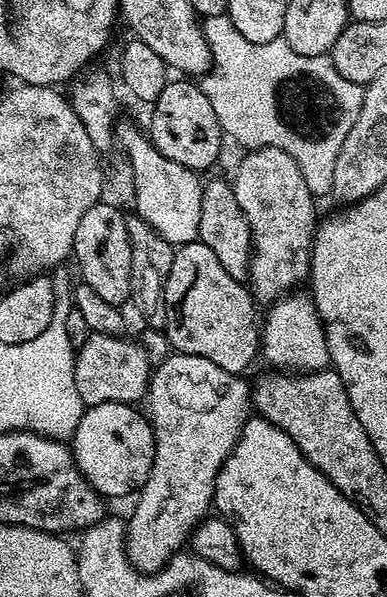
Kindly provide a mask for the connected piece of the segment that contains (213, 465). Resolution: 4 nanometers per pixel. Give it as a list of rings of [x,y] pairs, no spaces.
[[[171,353],[171,358],[166,358],[162,363],[153,367],[150,375],[150,389],[144,399],[145,405],[150,405],[148,409],[148,418],[152,431],[152,453],[154,459],[150,465],[148,472],[148,480],[137,491],[138,503],[134,506],[134,511],[131,512],[130,518],[126,522],[126,557],[130,559],[131,567],[135,571],[143,570],[146,574],[157,575],[162,567],[179,553],[187,545],[190,532],[211,513],[214,505],[214,489],[216,488],[216,480],[220,468],[228,460],[228,456],[233,452],[234,446],[238,442],[238,438],[242,435],[242,429],[247,418],[252,414],[252,386],[245,377],[233,374],[232,372],[224,372],[224,368],[220,368],[216,364],[212,364],[212,360],[204,360],[204,356],[192,356],[191,354]]]

